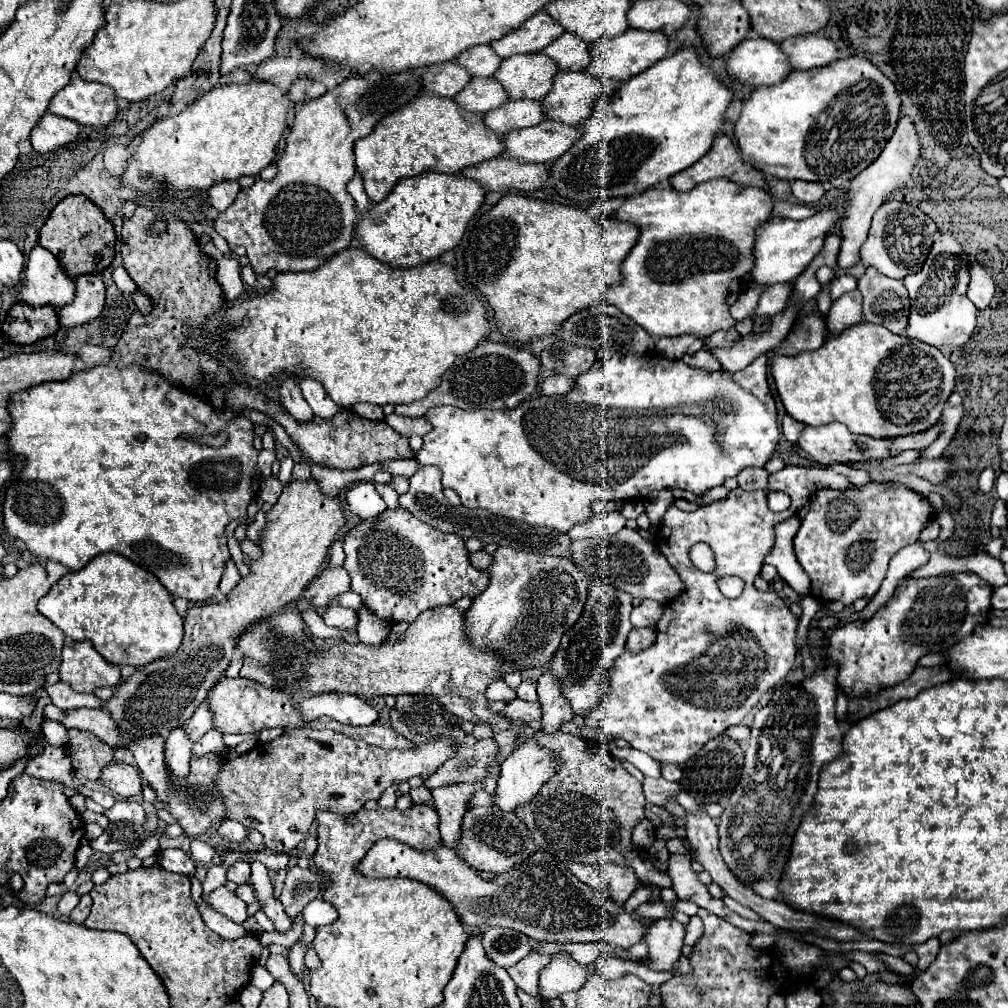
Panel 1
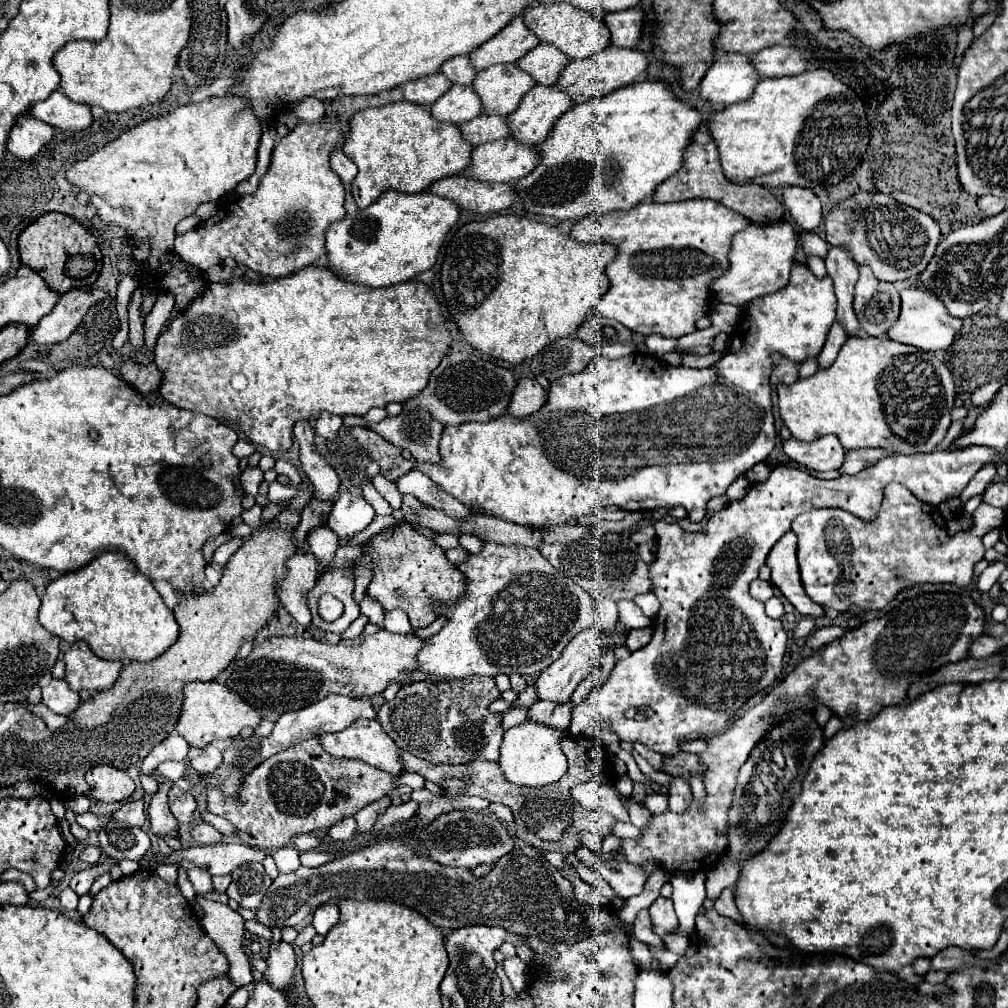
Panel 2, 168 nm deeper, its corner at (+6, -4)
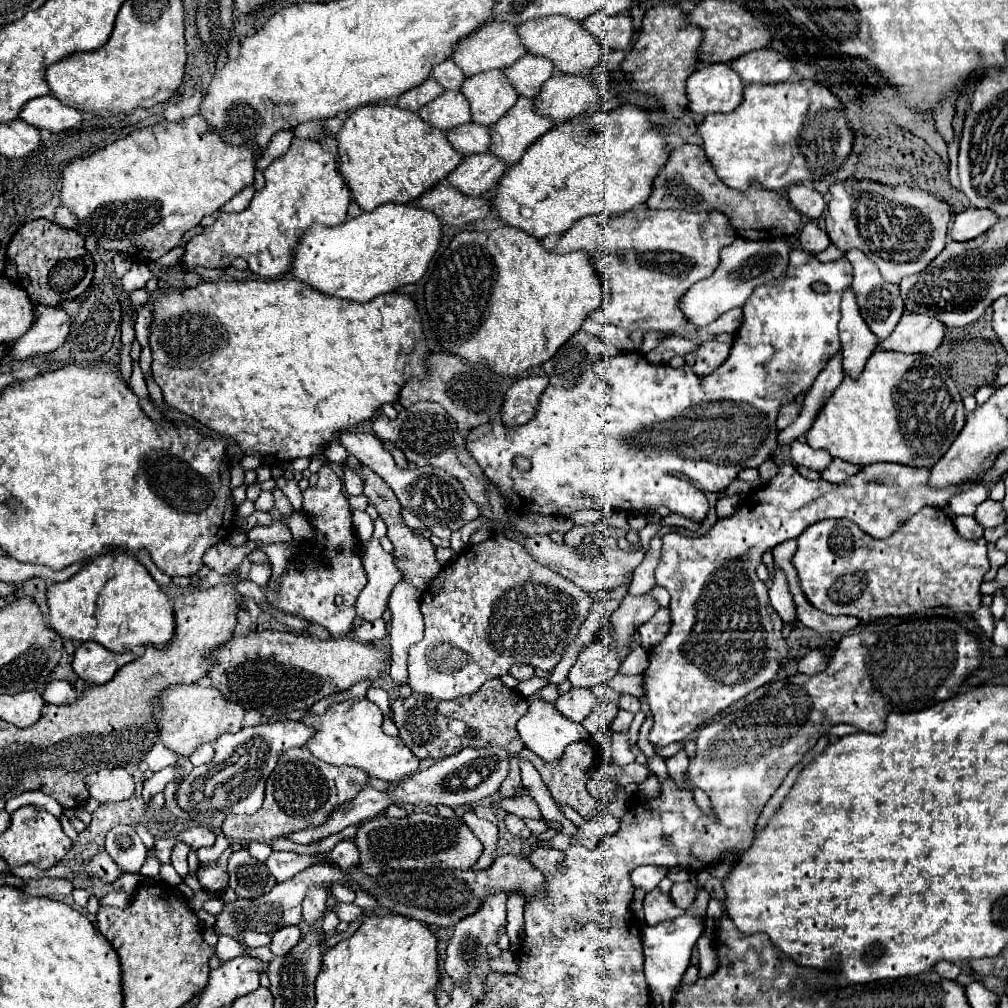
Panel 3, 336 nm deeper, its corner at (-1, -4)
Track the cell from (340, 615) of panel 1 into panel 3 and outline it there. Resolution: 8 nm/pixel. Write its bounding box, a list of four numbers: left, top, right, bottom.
[354,618,386,642]

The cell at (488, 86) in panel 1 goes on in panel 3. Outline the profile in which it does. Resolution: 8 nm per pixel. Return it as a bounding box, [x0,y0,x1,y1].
[418,90,470,130]

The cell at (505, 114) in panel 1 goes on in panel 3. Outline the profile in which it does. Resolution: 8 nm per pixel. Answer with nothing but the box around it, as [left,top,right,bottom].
[446,122,490,156]

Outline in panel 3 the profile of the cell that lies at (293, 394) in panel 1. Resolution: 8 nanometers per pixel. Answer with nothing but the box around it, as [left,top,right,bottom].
[264,464,368,636]

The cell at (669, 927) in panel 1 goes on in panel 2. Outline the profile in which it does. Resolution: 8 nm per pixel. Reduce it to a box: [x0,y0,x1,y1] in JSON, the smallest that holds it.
[651,896,677,936]

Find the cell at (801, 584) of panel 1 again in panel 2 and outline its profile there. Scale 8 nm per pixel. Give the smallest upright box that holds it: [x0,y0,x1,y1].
[767,530,823,616]

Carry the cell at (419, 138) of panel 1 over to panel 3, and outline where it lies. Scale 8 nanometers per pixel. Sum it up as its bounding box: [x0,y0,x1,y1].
[336,104,462,212]

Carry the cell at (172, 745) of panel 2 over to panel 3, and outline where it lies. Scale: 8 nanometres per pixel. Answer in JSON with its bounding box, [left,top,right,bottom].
[144,742,178,772]

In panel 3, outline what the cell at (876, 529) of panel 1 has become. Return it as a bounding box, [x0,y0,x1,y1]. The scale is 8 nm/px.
[792,506,990,622]

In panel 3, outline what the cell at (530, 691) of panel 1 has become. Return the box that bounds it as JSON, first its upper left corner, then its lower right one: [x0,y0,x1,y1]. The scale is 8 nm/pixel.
[508,664,534,682]

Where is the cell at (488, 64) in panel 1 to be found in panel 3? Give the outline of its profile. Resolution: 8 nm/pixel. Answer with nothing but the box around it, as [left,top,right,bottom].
[432,60,464,90]

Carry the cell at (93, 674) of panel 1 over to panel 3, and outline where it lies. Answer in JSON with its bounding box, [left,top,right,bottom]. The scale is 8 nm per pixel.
[74,642,136,684]

